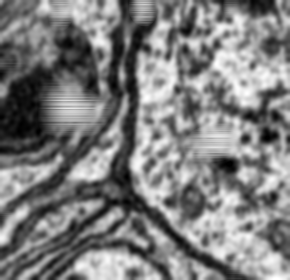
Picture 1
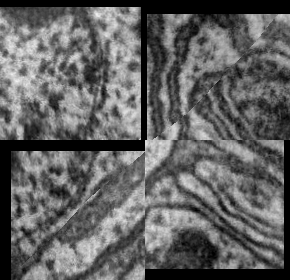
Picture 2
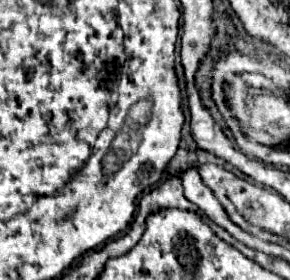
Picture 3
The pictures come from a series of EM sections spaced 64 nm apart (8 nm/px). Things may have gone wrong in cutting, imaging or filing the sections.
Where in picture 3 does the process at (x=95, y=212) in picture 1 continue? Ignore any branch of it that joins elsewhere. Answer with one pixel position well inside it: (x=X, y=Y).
(x=263, y=208)

